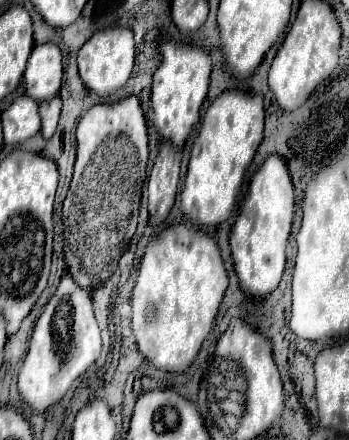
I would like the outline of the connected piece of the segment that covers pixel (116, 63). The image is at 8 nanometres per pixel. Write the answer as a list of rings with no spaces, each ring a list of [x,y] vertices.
[[[115,26],[107,30],[97,30],[79,50],[79,56],[77,56],[79,76],[85,88],[89,88],[99,96],[109,96],[115,90],[125,86],[133,68],[133,60],[135,60],[135,48],[133,48],[133,32],[129,28]]]

